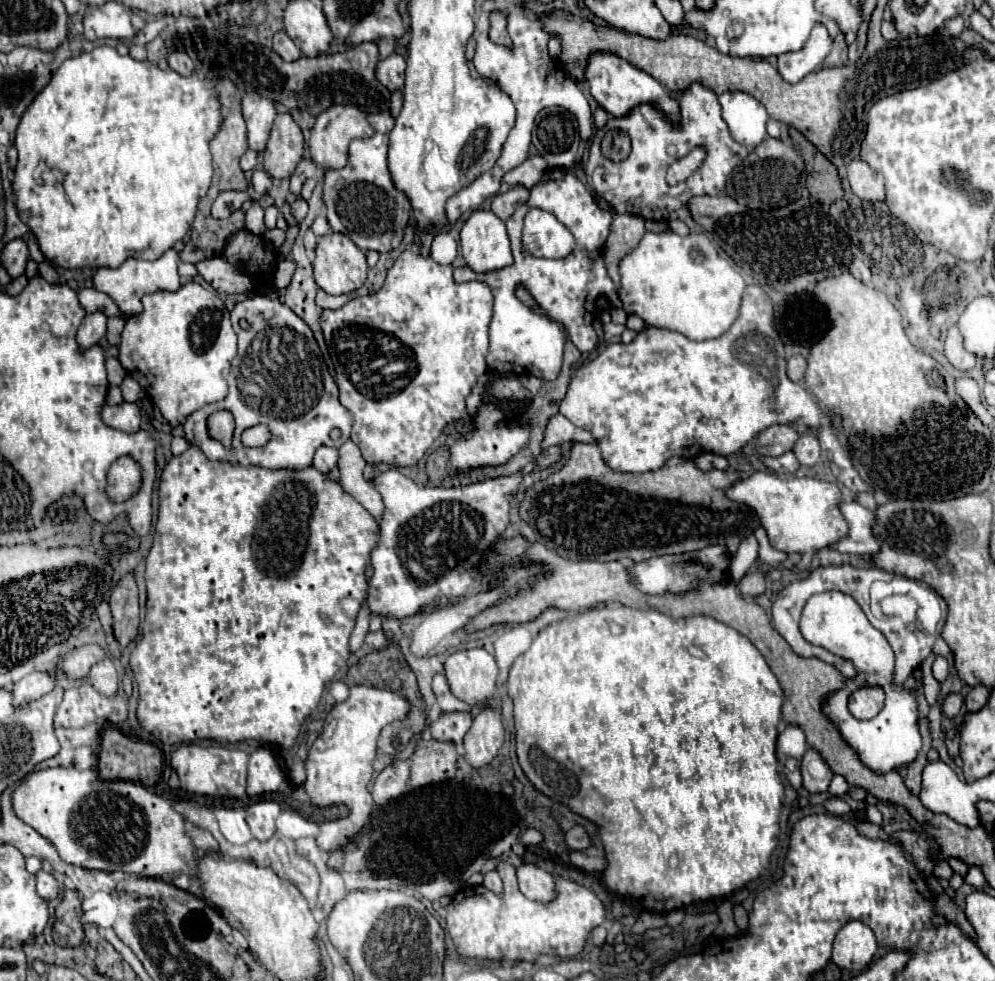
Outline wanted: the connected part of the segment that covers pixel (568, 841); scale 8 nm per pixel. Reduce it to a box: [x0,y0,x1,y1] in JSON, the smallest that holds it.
[563,826,589,852]

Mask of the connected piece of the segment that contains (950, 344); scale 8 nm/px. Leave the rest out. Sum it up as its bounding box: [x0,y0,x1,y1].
[945,326,977,370]

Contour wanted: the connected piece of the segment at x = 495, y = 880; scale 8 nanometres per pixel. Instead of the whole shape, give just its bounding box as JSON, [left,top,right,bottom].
[483,872,503,894]

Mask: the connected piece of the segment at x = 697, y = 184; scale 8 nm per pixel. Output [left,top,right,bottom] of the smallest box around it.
[585,84,749,220]

